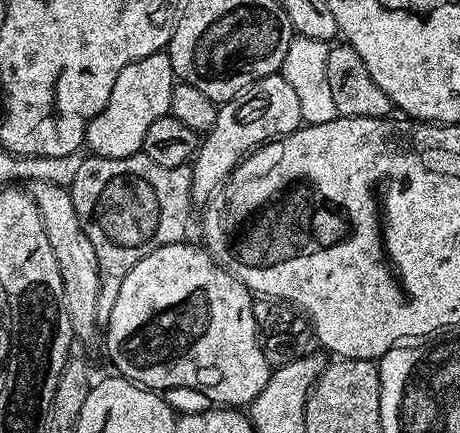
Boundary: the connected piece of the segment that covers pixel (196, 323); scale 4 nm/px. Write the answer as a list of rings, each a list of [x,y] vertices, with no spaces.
[[[191,241],[181,243],[170,243],[137,261],[133,269],[121,281],[121,293],[117,293],[117,301],[109,313],[109,321],[105,324],[107,331],[107,355],[111,358],[111,363],[116,367],[118,374],[122,378],[129,379],[133,383],[138,383],[140,387],[146,387],[152,391],[168,393],[175,391],[178,387],[184,387],[187,391],[200,391],[207,399],[212,399],[212,404],[220,407],[230,407],[232,409],[243,409],[251,404],[265,389],[272,373],[272,366],[267,361],[267,352],[263,349],[263,344],[259,337],[259,327],[255,323],[255,307],[251,304],[253,300],[252,292],[248,291],[245,284],[240,279],[235,279],[228,273],[226,267],[219,266],[214,255],[210,255],[202,246],[194,247]]]

